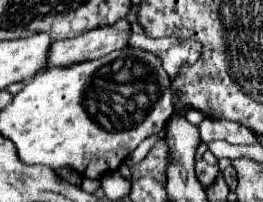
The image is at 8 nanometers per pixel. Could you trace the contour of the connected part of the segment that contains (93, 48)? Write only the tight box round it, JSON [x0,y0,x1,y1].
[48,20,132,66]

